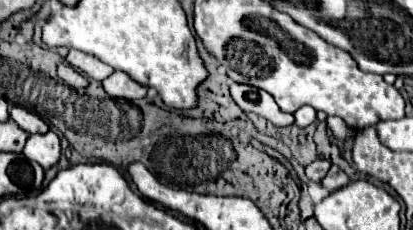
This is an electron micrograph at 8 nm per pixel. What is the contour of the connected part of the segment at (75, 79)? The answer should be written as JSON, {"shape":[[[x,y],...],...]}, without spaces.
{"shape":[[[59,64],[57,66],[57,74],[61,80],[65,80],[71,88],[85,88],[87,86],[87,78],[83,74],[79,74],[73,66],[69,64]]]}

